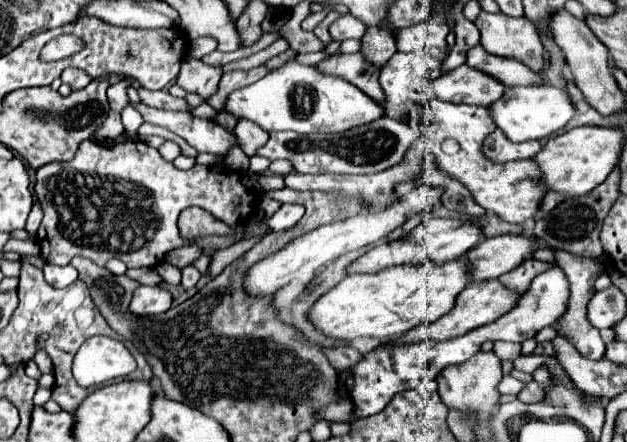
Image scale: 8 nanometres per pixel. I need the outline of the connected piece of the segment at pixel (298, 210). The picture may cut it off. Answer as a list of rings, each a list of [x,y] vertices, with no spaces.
[[[283,203],[279,207],[279,211],[269,219],[269,227],[273,231],[283,231],[283,229],[289,229],[293,227],[305,213],[305,207],[303,205],[297,205],[297,203]]]

